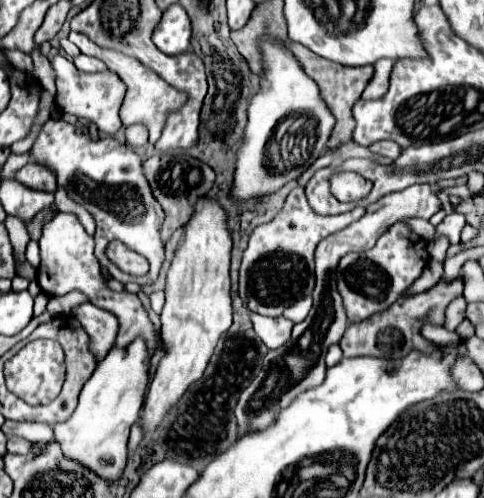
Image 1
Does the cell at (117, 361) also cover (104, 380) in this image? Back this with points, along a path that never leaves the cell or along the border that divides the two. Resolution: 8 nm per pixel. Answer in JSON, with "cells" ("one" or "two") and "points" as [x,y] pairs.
{"cells":"one","points":[[110,371]]}

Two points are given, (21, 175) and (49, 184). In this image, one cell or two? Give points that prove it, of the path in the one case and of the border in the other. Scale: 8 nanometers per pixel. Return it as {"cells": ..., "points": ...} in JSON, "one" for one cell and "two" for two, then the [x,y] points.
{"cells":"one","points":[[49,181]]}

